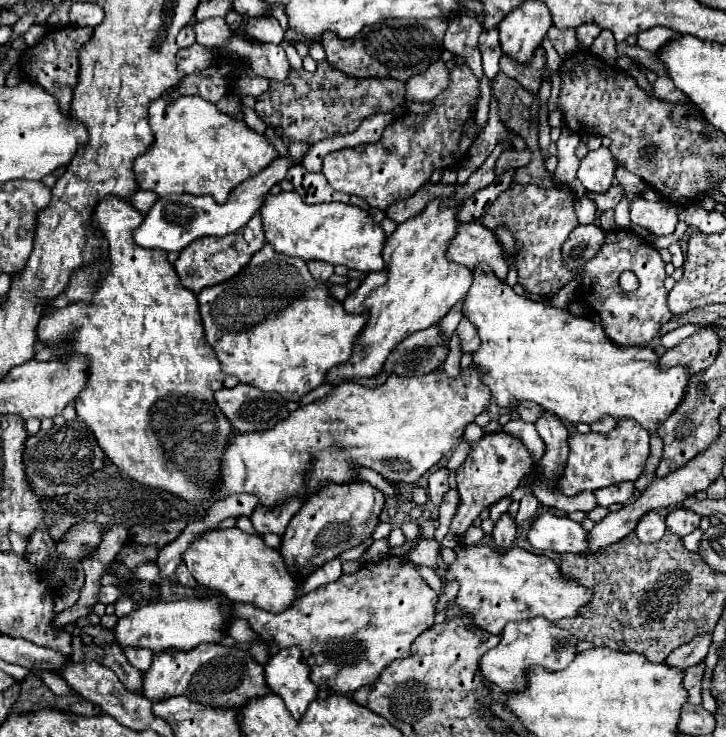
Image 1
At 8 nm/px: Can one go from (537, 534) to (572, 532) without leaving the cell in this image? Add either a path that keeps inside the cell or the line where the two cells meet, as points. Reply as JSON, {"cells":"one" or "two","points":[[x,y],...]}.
{"cells":"one","points":[[572,525]]}

